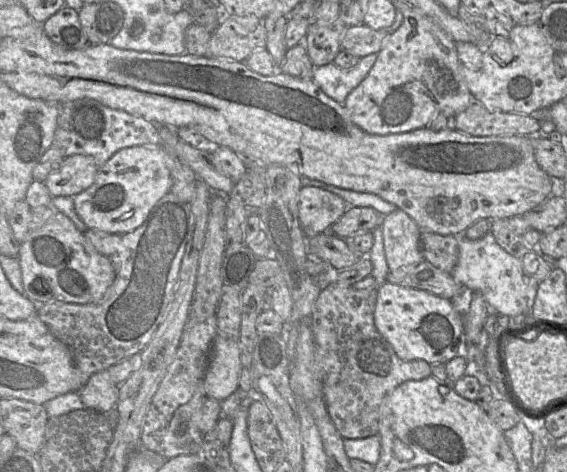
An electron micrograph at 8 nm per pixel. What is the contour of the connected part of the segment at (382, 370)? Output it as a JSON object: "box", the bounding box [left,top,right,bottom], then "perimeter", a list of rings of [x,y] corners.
{"box":[310,286,431,439],"perimeter":[[[328,286],[323,289],[316,299],[310,316],[310,326],[319,350],[319,370],[321,372],[323,396],[326,402],[328,414],[339,434],[345,439],[362,439],[378,434],[380,407],[384,398],[397,386],[409,380],[422,380],[431,376],[431,364],[424,360],[405,361],[395,353],[391,344],[379,333],[374,324],[374,310],[377,301],[377,288],[355,289],[353,286],[339,287]]]}

